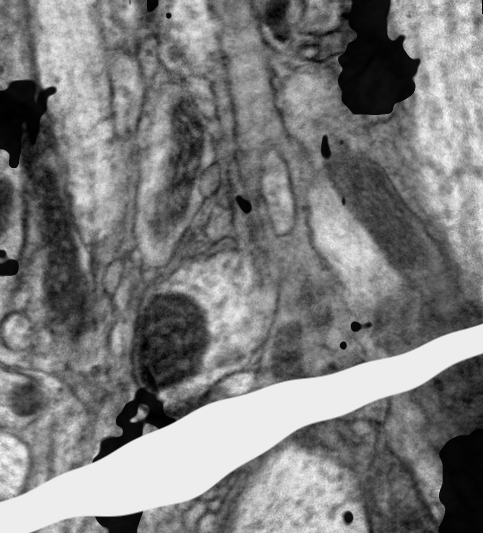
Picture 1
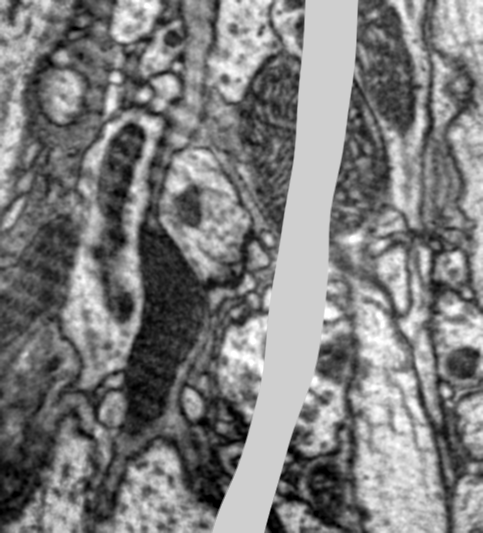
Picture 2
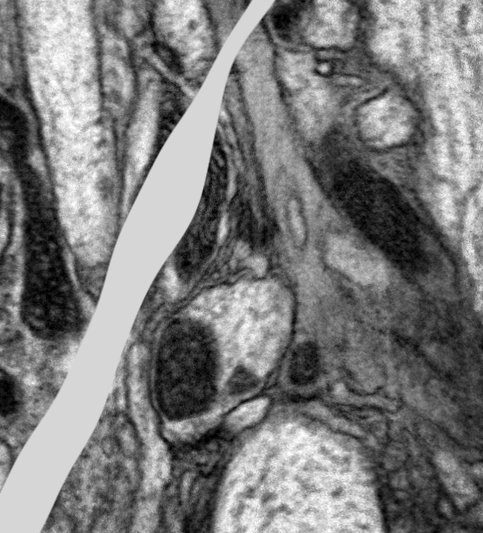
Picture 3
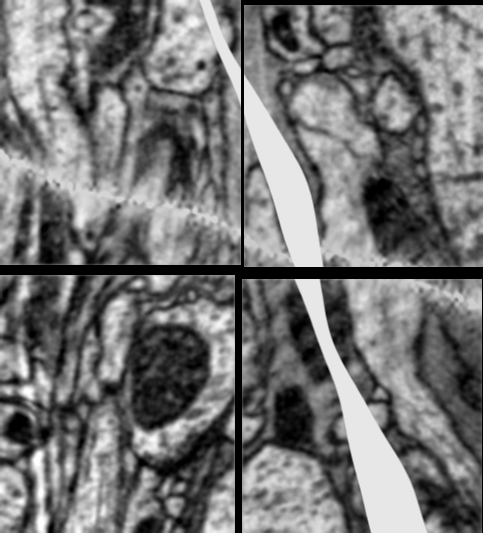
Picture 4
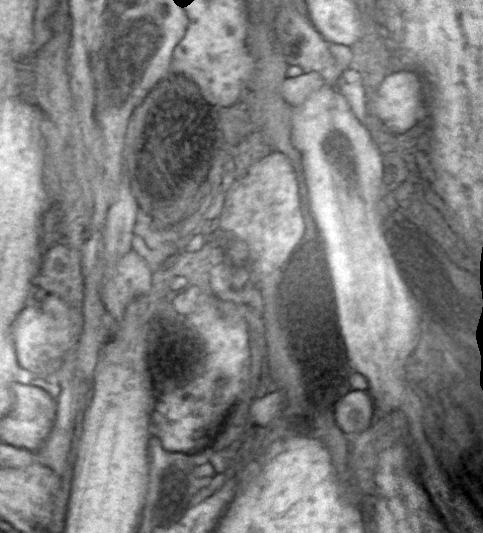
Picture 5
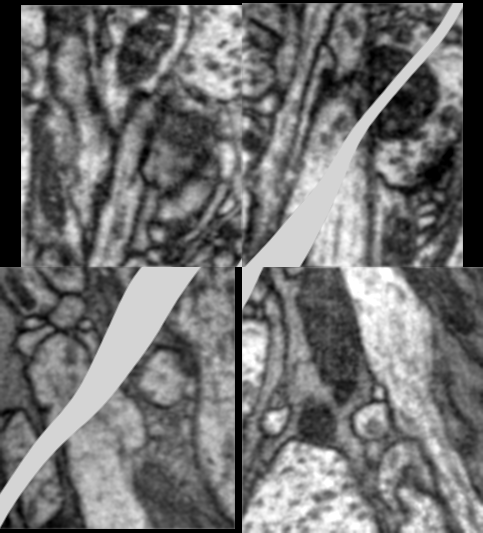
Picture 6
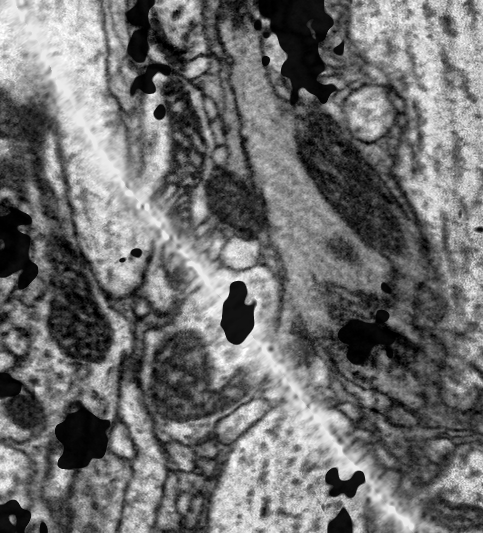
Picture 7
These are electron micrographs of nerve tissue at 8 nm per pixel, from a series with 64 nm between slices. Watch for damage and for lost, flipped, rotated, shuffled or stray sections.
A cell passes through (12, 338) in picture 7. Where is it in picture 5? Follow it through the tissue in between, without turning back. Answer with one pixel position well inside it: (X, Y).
(42, 335)

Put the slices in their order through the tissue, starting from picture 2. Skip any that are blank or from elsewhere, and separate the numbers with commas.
2, 5, 6, 4, 1, 3, 7

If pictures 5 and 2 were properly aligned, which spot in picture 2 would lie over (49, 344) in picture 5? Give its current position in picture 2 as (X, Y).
(461, 350)

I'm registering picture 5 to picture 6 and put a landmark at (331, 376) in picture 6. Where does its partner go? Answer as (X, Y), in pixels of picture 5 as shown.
(312, 363)

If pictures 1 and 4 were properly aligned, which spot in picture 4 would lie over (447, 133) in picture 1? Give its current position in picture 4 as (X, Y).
(458, 148)

